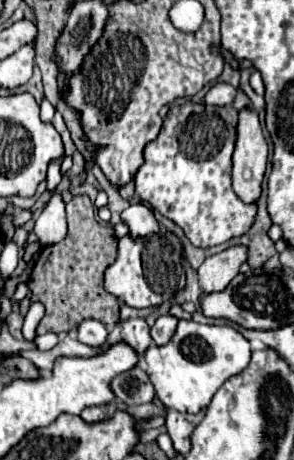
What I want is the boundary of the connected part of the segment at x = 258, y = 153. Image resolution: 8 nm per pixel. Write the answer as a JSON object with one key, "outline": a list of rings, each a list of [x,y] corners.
{"outline":[[[254,109],[240,111],[238,139],[232,157],[232,187],[244,203],[258,203],[268,163],[268,145]]]}

